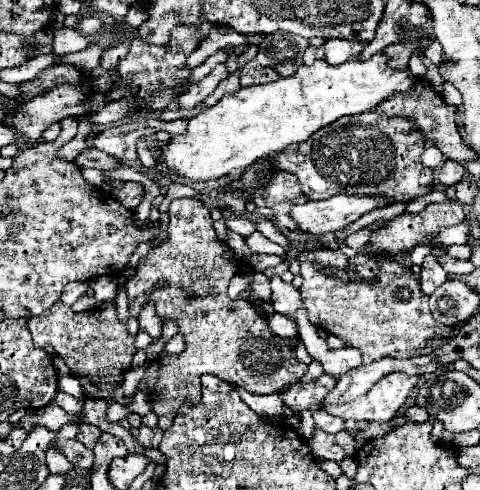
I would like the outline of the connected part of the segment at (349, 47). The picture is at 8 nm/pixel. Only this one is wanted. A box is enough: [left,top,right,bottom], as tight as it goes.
[324,40,364,66]

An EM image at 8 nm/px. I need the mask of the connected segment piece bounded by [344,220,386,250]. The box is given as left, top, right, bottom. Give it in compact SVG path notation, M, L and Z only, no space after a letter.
M382 220L382 222L376 222L376 224L370 224L368 228L364 228L364 230L360 230L360 232L356 232L356 234L350 234L344 242L348 242L348 246L352 246L352 248L360 248L360 246L364 246L366 242L368 242L368 232L372 232L372 228L376 228L376 226L380 226L380 224L384 224L386 220Z

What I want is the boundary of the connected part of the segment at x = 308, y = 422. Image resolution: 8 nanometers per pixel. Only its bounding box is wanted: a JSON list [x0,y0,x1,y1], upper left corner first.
[298,410,314,440]

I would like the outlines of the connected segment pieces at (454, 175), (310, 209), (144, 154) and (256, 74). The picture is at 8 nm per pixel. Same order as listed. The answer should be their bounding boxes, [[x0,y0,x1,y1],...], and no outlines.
[[436,160,464,186],[290,194,388,234],[136,138,156,168],[240,60,280,86]]

